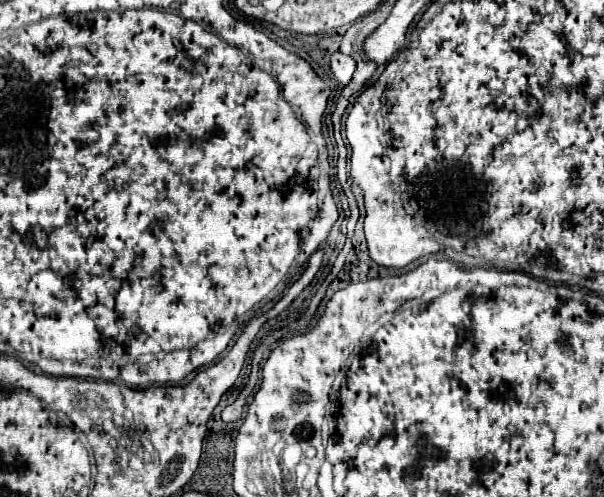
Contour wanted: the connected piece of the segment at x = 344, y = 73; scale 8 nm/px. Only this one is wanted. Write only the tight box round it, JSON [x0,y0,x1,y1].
[329,52,355,86]

